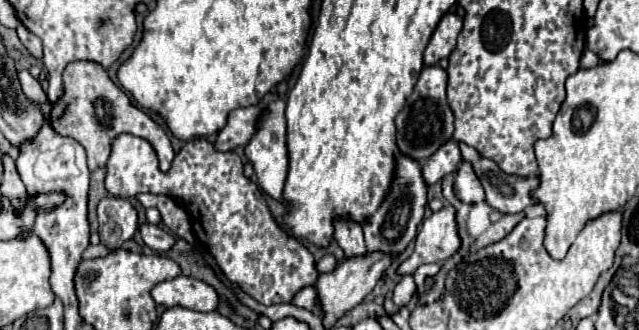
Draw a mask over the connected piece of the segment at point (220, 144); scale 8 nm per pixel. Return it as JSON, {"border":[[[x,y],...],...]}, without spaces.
{"border":[[[248,106],[248,108],[238,108],[228,114],[226,126],[218,132],[216,140],[212,142],[218,152],[232,150],[234,146],[244,146],[248,138],[252,138],[252,130],[256,130],[256,118],[260,110],[258,106]]]}

